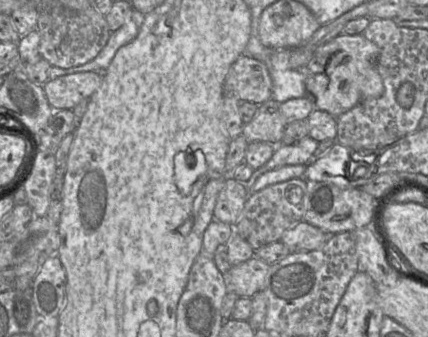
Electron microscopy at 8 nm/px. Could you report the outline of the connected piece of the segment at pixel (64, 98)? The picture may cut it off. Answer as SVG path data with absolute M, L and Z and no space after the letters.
M85 71L49 80L43 88L54 110L73 110L83 99L89 99L100 88L102 82L103 73Z

